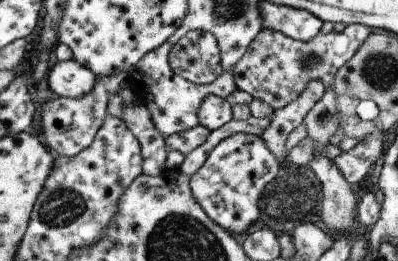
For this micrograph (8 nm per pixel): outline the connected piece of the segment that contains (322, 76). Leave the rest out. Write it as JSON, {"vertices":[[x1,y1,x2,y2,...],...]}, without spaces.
{"vertices":[[348,24,341,32,318,33,312,40,303,42,264,28,250,44,245,56,232,68,236,87,251,93,255,99,265,101,275,110,285,108,305,91,309,81,318,80,325,89,330,88,335,73,354,55,368,35,370,29,366,25]]}

